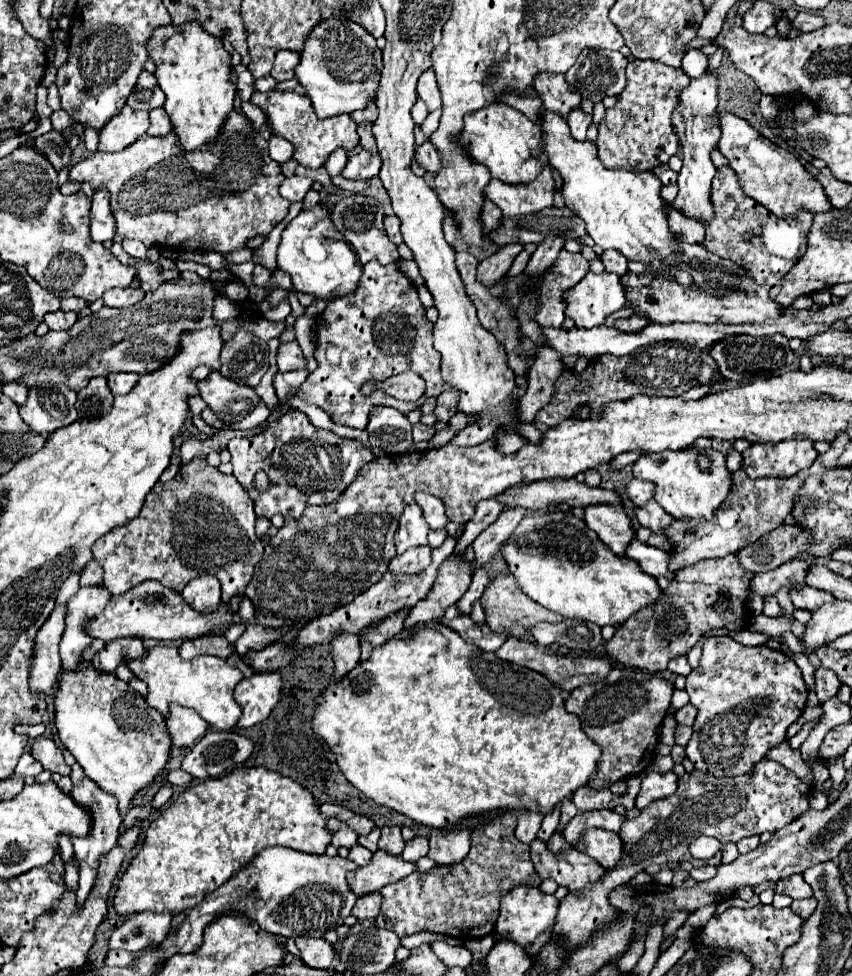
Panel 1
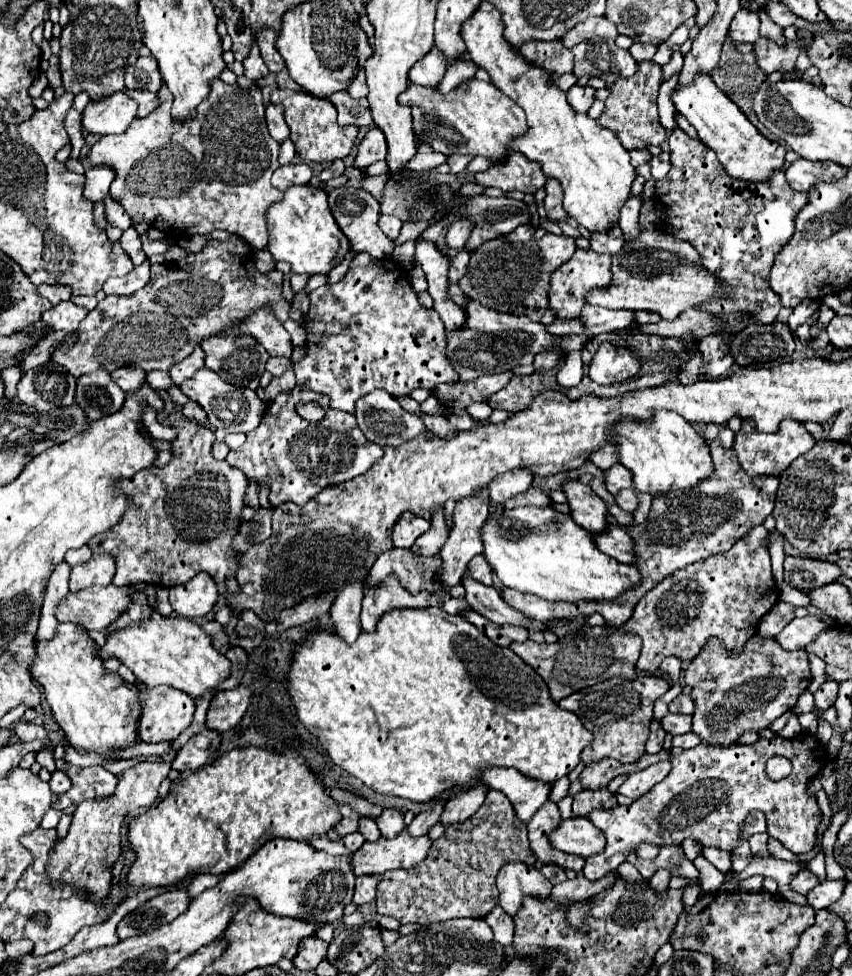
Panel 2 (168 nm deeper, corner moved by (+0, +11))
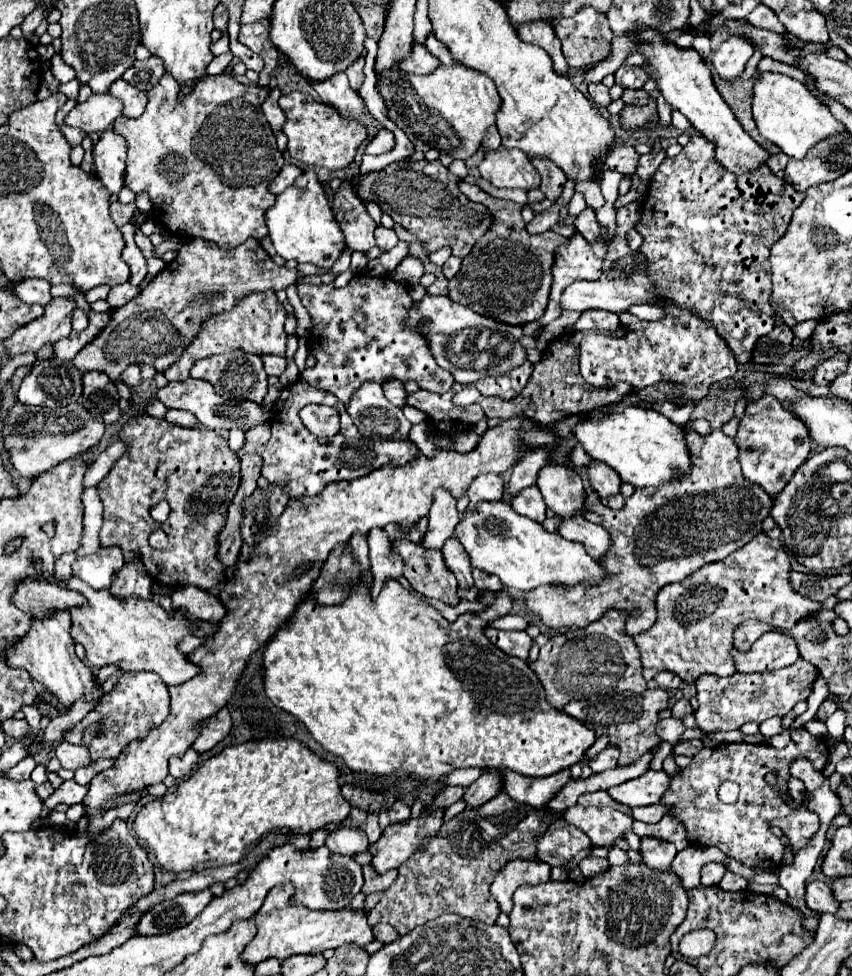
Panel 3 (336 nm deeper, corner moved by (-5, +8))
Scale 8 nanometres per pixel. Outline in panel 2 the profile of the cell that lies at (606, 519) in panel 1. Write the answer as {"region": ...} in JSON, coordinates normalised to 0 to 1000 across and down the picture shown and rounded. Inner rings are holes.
{"region":[[[669,491],[669,493],[662,493],[657,501],[664,507],[669,530],[674,530],[674,534],[683,538],[683,542],[692,546],[707,546],[711,540],[711,532],[709,532],[711,515],[697,507],[692,497],[681,495],[678,491]]]}

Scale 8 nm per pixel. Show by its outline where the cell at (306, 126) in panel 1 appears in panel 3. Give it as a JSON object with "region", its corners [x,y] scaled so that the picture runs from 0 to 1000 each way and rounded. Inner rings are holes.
{"region":[[[342,94],[337,98],[330,98],[327,109],[337,117],[337,127],[332,129],[332,135],[339,141],[339,158],[356,168],[379,170],[384,174],[400,174],[414,166],[421,148],[431,141],[431,131],[426,127],[403,123],[398,115],[384,111],[379,105],[367,102],[356,94]]]}

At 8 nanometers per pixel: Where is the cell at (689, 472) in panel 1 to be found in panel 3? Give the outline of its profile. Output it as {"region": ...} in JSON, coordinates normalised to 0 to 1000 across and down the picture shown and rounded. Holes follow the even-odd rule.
{"region":[[[741,416],[729,424],[715,420],[705,430],[687,430],[675,436],[675,447],[698,471],[715,475],[731,494],[745,500],[778,498],[811,484],[811,465],[804,451],[804,439],[788,432],[766,418]]]}

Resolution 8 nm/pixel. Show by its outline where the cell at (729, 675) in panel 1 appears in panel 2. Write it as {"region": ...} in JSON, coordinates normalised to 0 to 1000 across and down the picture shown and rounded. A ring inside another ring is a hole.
{"region":[[[885,651],[871,669],[854,669],[843,655],[833,655],[833,661],[810,679],[803,688],[803,698],[812,704],[815,733],[812,733],[812,749],[824,755],[829,763],[859,763],[873,749],[892,749],[899,747],[908,737],[927,728],[937,714],[948,706],[953,698],[948,671],[944,665],[920,667],[908,655],[897,655]]]}

